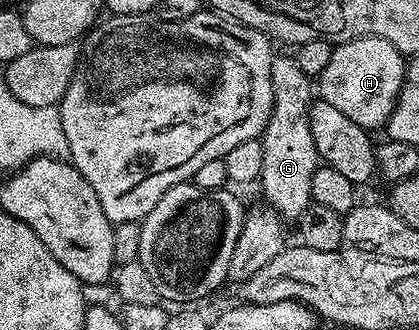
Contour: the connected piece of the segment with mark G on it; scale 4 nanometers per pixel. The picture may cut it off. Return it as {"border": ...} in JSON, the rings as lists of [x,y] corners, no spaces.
{"border":[[[274,55],[271,66],[273,109],[259,139],[263,146],[263,170],[259,189],[265,195],[264,203],[276,210],[282,220],[296,222],[311,202],[311,174],[319,167],[315,142],[311,138],[309,106],[315,92],[309,89],[310,77],[299,70],[292,55]]]}

